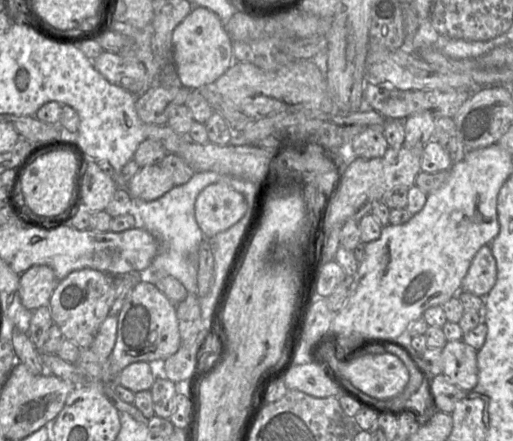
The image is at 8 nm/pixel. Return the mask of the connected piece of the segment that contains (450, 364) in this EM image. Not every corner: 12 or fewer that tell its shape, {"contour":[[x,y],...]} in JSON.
{"contour":[[463,340],[442,348],[443,374],[464,391],[478,382],[478,350]]}

